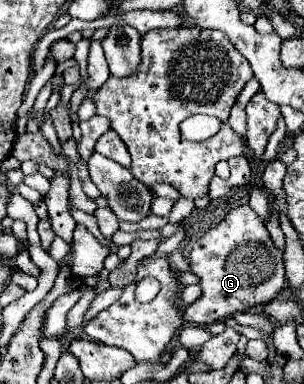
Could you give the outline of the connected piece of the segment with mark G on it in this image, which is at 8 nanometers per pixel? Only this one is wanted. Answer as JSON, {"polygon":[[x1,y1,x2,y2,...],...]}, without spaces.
{"polygon":[[249,205,229,211,229,215,199,241,195,241,189,267,199,277,201,297,183,311,185,323,209,327,217,321,229,319,237,311,251,311,277,299,285,287,283,251,275,247,269,231]]}

